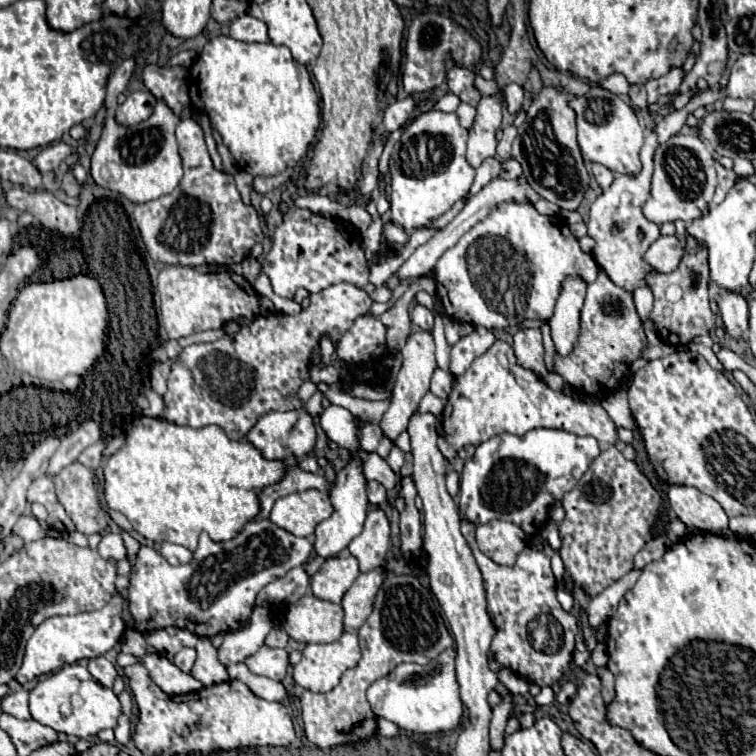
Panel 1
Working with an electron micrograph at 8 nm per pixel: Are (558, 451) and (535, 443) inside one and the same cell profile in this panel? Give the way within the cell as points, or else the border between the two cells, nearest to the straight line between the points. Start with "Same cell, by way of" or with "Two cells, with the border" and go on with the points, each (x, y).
Same cell, by way of (546, 448)

